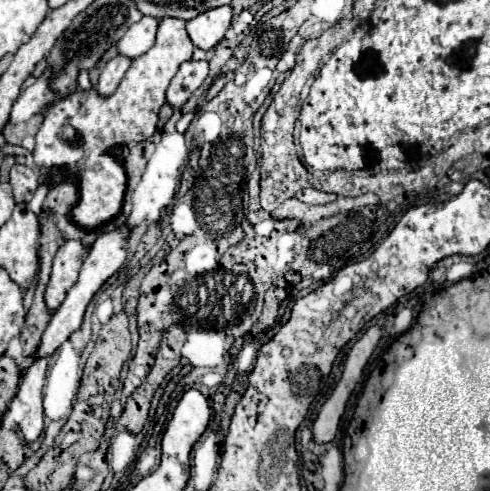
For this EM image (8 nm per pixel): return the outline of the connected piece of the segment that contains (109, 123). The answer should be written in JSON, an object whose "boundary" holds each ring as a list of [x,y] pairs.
{"boundary":[[[163,18],[159,22],[157,30],[157,42],[141,60],[133,60],[129,70],[125,72],[119,88],[115,90],[113,96],[101,98],[97,96],[95,88],[91,90],[77,90],[69,98],[59,100],[55,106],[47,108],[45,120],[41,130],[35,136],[35,150],[33,150],[33,160],[37,166],[65,166],[69,172],[73,172],[79,178],[79,204],[71,210],[71,218],[77,226],[85,230],[97,230],[109,220],[113,220],[121,212],[123,196],[127,190],[127,176],[125,169],[112,155],[107,154],[109,148],[117,144],[127,144],[127,142],[141,142],[153,136],[155,126],[157,126],[157,112],[165,104],[165,90],[171,82],[171,78],[177,74],[179,66],[187,60],[191,60],[193,54],[193,42],[189,40],[189,34],[185,30],[185,22],[177,18]]]}

